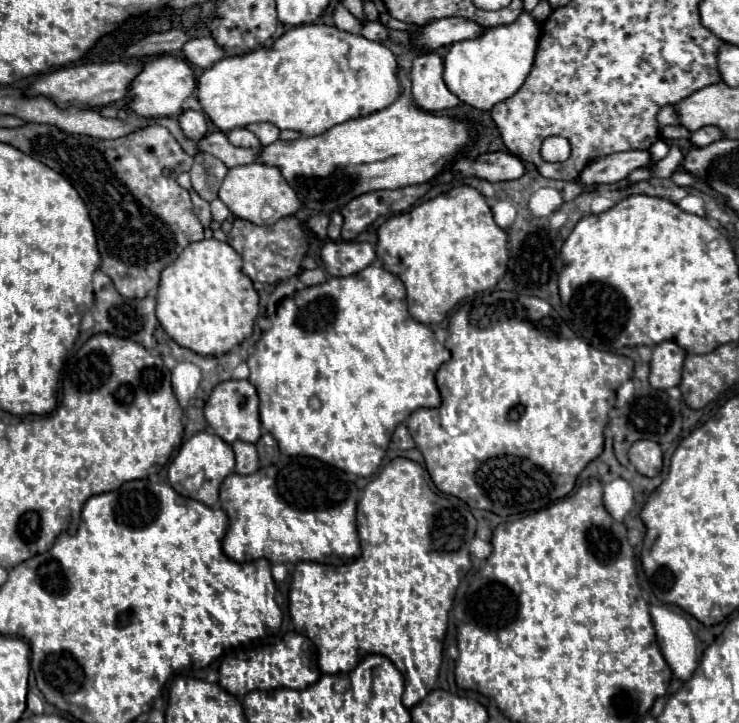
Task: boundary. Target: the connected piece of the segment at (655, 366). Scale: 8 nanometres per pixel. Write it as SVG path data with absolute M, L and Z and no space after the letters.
M662 342L652 348L652 362L650 362L650 384L654 388L668 390L680 384L682 378L682 364L686 352L674 342Z

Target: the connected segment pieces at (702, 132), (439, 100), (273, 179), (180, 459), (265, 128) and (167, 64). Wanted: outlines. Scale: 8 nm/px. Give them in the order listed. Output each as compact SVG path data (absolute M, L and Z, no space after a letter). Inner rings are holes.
M704 126L704 128L696 130L696 132L690 132L690 142L696 148L704 148L704 146L708 146L708 144L720 140L720 138L722 138L722 132L718 128L714 128L714 126Z
M436 52L418 54L412 64L412 96L416 106L428 112L448 110L460 104L460 98L448 90L442 80L444 62Z
M262 162L230 168L218 190L218 198L228 206L228 210L236 218L250 220L254 224L274 224L276 220L280 220L284 216L296 214L296 210L300 206L296 192L286 184L286 180L278 172L278 168L266 166Z
M198 432L198 434L194 434L190 440L186 440L186 442L180 446L178 454L176 454L174 460L170 462L168 480L170 480L172 488L174 488L178 494L182 494L182 492L184 492L182 482L184 482L186 478L194 476L194 474L200 472L200 470L204 472L204 482L202 482L202 486L192 494L192 498L196 498L196 500L204 502L206 506L212 506L212 508L214 508L214 506L218 504L218 490L220 490L222 480L224 480L228 474L234 472L234 450L232 450L232 446L226 444L220 436L210 434L210 432Z
M248 124L246 128L258 136L262 146L274 144L278 140L278 136L280 136L280 130L274 124Z
M164 54L144 64L144 70L136 76L132 92L128 96L128 106L142 118L160 118L160 116L180 116L182 104L192 96L196 88L194 66L180 54Z

